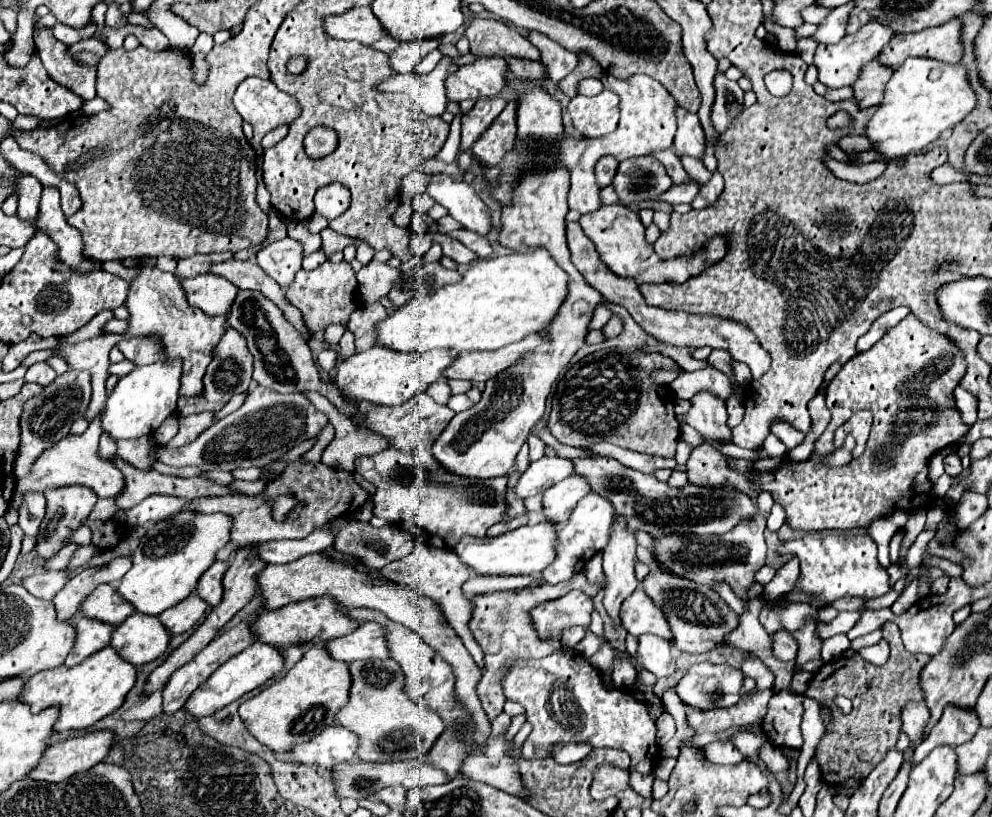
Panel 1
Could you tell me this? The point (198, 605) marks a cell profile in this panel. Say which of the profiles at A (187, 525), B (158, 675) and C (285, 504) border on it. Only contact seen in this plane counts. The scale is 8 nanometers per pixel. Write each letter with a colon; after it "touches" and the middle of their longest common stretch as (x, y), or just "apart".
A: touches (175, 603)
B: touches (204, 616)
C: apart

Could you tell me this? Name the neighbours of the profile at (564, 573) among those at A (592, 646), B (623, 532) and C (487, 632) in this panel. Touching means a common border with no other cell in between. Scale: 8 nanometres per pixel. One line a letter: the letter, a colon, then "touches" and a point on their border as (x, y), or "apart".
A: apart
B: touches (609, 534)
C: touches (564, 580)

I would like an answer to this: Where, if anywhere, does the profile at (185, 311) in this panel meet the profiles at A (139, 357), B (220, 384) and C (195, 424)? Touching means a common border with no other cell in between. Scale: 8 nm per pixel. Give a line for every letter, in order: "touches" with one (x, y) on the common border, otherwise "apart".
A: touches (150, 335)
B: touches (206, 369)
C: apart

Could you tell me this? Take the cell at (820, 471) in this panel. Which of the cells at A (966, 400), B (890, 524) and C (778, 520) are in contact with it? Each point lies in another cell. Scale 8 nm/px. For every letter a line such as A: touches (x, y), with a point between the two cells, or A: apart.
A: touches (957, 409)
B: touches (887, 515)
C: touches (784, 508)

